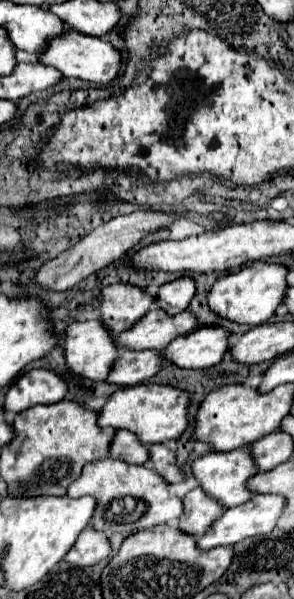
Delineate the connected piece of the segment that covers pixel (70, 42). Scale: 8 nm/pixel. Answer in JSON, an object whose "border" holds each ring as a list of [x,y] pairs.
{"border":[[[66,30],[58,38],[48,40],[48,46],[38,54],[38,58],[46,66],[60,70],[64,76],[82,78],[82,80],[98,84],[98,86],[112,82],[120,68],[120,54],[106,40],[96,38],[96,36],[86,36],[86,34],[74,32],[74,30]]]}

